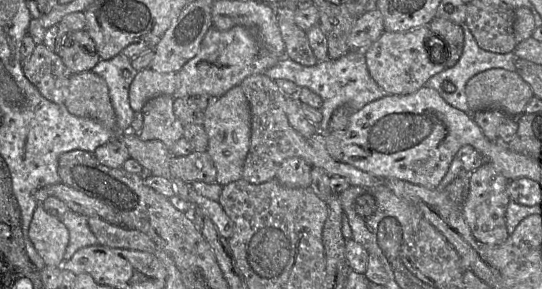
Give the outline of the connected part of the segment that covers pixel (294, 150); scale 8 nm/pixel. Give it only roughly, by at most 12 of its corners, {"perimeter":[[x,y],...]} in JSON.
{"perimeter":[[265,74],[240,87],[251,111],[242,179],[276,178],[291,157],[350,186],[384,184],[335,160],[325,134],[289,123],[287,95]]}

